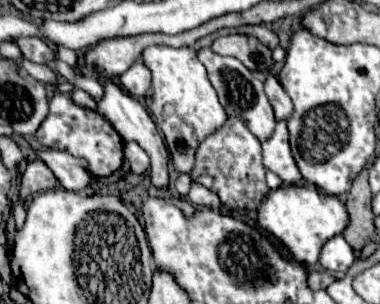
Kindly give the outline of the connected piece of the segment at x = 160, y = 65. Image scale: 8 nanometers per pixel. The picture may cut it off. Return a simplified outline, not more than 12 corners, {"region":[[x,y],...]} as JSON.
{"region":[[150,46],[150,116],[174,168],[228,116],[194,48]]}

